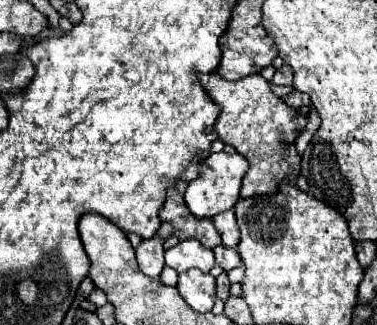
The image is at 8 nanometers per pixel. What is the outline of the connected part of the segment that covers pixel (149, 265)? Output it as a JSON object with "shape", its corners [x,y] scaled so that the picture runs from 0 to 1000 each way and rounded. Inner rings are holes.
{"shape":[[[432,683],[427,702],[416,708],[416,720],[395,738],[379,738],[363,763],[358,763],[358,788],[369,806],[369,825],[379,843],[390,843],[395,855],[422,855],[438,800],[432,800],[432,745],[459,720],[459,695]]]}

